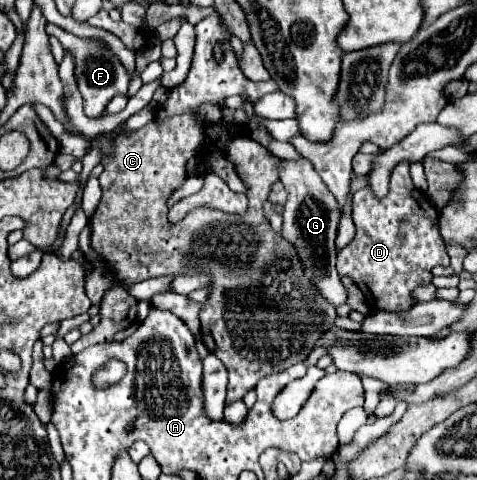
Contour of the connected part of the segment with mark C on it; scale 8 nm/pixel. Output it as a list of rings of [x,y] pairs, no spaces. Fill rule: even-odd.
[[[181,115],[181,117],[167,117],[161,125],[155,121],[149,121],[145,127],[127,131],[125,125],[119,127],[119,133],[115,135],[101,135],[93,138],[101,148],[104,171],[101,173],[101,201],[97,205],[97,211],[93,213],[89,225],[91,225],[91,247],[103,257],[105,267],[115,277],[115,283],[100,302],[99,325],[93,327],[91,333],[83,335],[79,341],[71,345],[73,353],[79,353],[87,349],[89,345],[105,345],[113,341],[113,335],[117,331],[127,329],[137,319],[137,299],[129,295],[127,287],[135,281],[143,281],[149,277],[163,277],[163,275],[199,275],[201,265],[211,265],[213,273],[213,291],[207,299],[203,311],[201,311],[201,335],[207,349],[217,355],[227,371],[229,371],[229,387],[227,387],[227,405],[229,401],[239,401],[245,397],[247,391],[251,391],[259,379],[265,375],[283,371],[299,361],[305,361],[309,351],[315,347],[319,335],[327,331],[335,321],[335,307],[329,305],[317,289],[307,283],[303,277],[303,267],[297,259],[295,249],[279,235],[275,235],[269,227],[269,223],[263,217],[263,203],[269,197],[269,183],[275,183],[279,179],[279,165],[281,159],[273,157],[263,149],[259,143],[251,139],[235,139],[235,169],[239,177],[247,183],[249,191],[249,209],[243,217],[227,215],[217,209],[197,207],[193,209],[185,221],[179,221],[177,225],[171,225],[167,221],[167,197],[183,183],[187,177],[185,163],[189,157],[197,155],[197,151],[203,145],[203,125],[201,119],[195,115]],[[237,151],[259,151],[259,163],[253,157],[253,167],[249,169],[247,155],[239,155]]]

